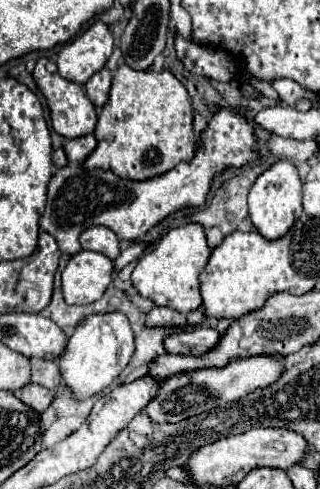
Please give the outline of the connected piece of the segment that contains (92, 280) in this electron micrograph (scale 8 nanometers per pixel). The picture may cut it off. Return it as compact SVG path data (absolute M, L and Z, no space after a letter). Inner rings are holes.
M78 251L62 271L62 293L70 305L100 299L114 279L114 261L96 251Z

